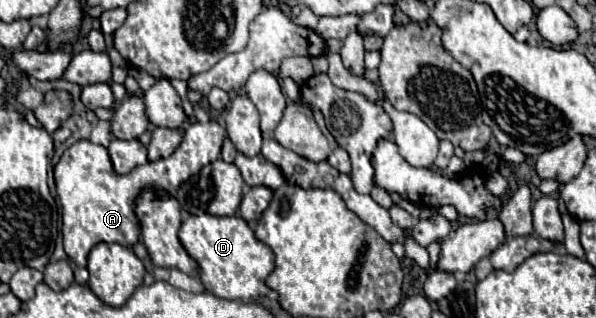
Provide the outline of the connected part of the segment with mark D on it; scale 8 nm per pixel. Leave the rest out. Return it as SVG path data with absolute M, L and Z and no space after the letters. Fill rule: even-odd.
M189 216L179 230L179 240L191 258L201 268L201 282L205 290L227 300L251 300L257 296L267 296L269 288L265 278L273 270L273 250L255 238L255 232L241 216Z

